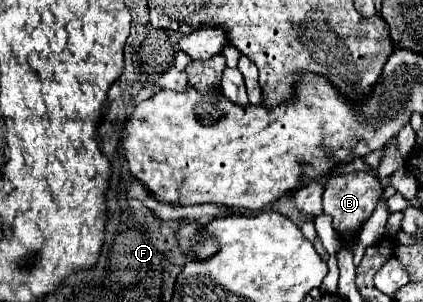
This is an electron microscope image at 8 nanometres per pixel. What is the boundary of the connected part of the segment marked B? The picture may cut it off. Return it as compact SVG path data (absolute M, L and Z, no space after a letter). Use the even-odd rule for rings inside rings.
M347 172L347 174L335 174L327 180L325 192L323 192L323 212L333 218L333 228L343 244L351 244L365 220L371 216L377 198L381 196L381 184L375 176L369 172Z

